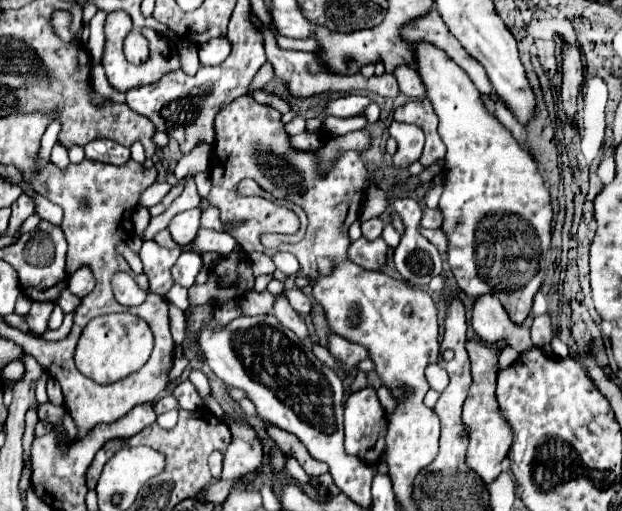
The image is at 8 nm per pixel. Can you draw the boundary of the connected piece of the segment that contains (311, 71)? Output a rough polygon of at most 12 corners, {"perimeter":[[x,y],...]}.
{"perimeter":[[280,50],[266,56],[294,96],[368,90],[394,98],[392,74],[336,74],[312,52]]}

